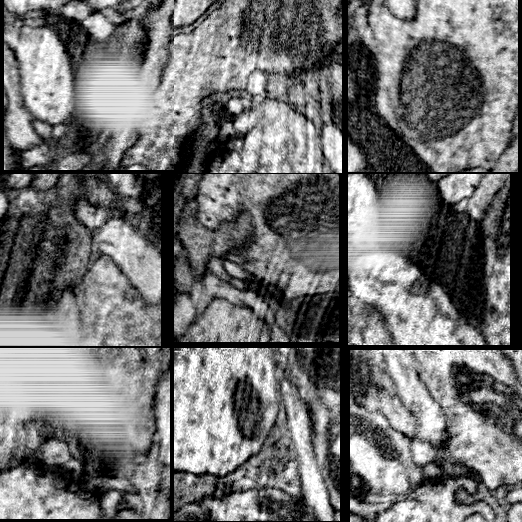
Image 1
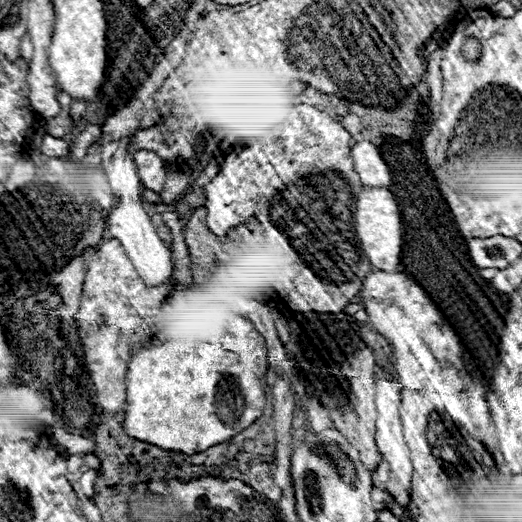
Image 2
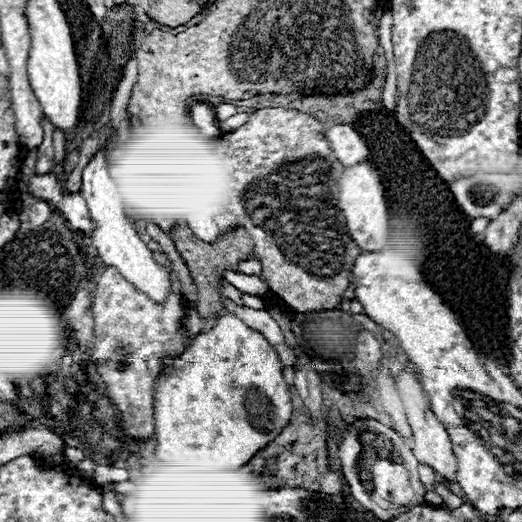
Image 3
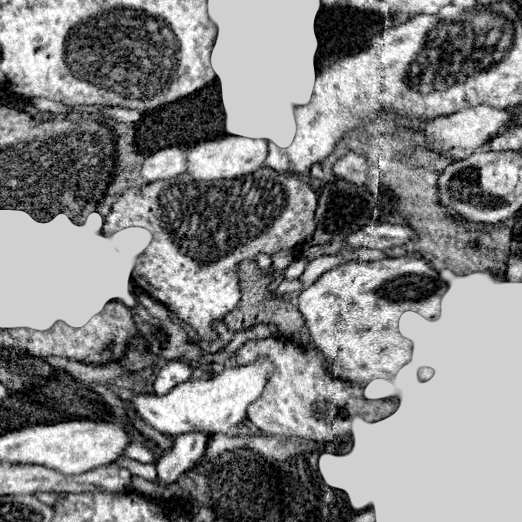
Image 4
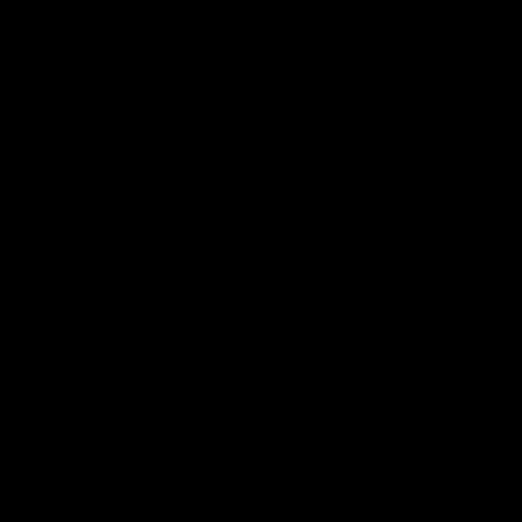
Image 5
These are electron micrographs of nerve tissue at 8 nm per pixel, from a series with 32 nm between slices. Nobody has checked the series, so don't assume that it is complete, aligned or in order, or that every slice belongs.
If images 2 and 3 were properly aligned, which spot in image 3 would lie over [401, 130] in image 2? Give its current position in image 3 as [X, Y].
[367, 99]

